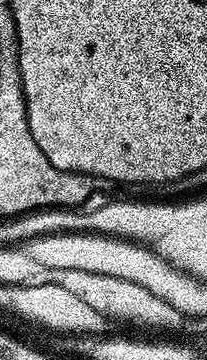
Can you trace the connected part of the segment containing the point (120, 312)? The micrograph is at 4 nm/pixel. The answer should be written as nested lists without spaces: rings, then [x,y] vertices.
[[[41,268],[40,273],[33,275],[30,284],[59,284],[78,298],[85,300],[97,312],[103,313],[108,320],[124,318],[127,322],[140,322],[143,326],[152,326],[155,330],[179,330],[185,325],[184,316],[181,312],[177,312],[177,308],[165,304],[161,296],[153,296],[149,288],[133,284],[133,280],[121,280],[117,276],[101,276],[101,272],[81,272],[77,268]]]

